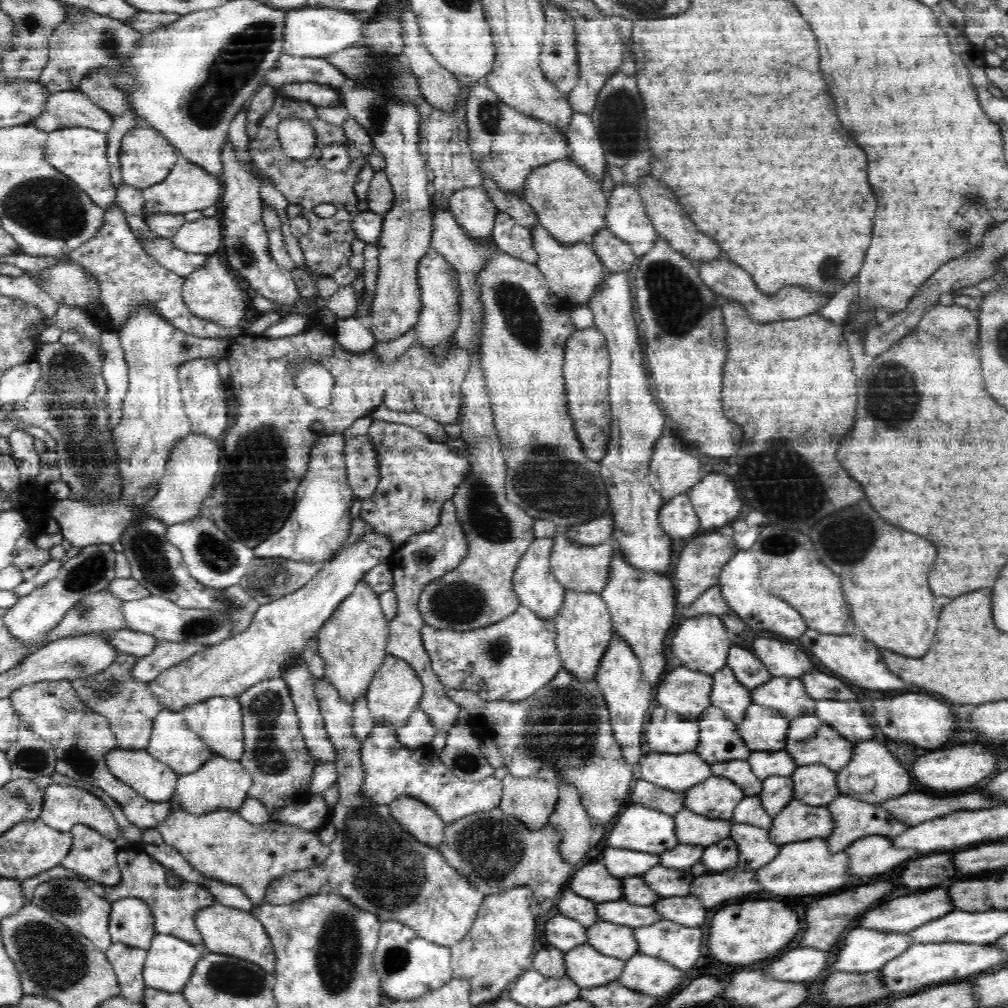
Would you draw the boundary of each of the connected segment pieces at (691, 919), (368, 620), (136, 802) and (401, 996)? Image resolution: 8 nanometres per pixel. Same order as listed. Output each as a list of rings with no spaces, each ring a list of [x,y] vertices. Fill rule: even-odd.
[[[694,895],[662,897],[654,904],[662,919],[680,923],[682,926],[700,926],[706,922],[708,909]]]
[[[362,578],[315,637],[321,658],[324,659],[325,679],[340,693],[342,701],[354,705],[355,701],[367,697],[374,674],[388,656],[388,636],[389,622],[380,607],[378,594]]]
[[[70,682],[30,683],[28,686],[18,687],[17,690],[14,690],[9,695],[9,700],[12,701],[20,718],[52,745],[57,759],[55,771],[58,774],[90,783],[105,790],[117,801],[127,819],[138,828],[152,828],[162,820],[166,820],[168,814],[173,811],[168,801],[149,801],[110,772],[105,757],[108,752],[118,748],[115,734],[110,728],[108,719],[88,708],[77,697],[77,693]]]
[[[383,922],[373,951],[373,970],[381,982],[381,992],[390,1001],[414,1001],[453,979],[451,949],[420,938],[401,922]]]

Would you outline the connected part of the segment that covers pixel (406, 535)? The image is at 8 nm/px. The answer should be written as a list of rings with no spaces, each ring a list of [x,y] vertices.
[[[375,420],[367,432],[372,437],[376,455],[378,455],[378,471],[380,479],[374,494],[362,501],[359,517],[368,527],[374,527],[380,534],[390,535],[392,546],[401,545],[415,534],[432,530],[439,522],[444,503],[452,499],[456,489],[466,480],[471,472],[471,461],[462,453],[449,447],[446,442],[439,443],[430,439],[427,434],[404,424],[391,424]]]

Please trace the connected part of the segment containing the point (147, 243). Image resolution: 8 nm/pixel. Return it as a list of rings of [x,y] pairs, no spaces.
[[[160,237],[156,238],[138,238],[142,243],[144,251],[150,257],[156,259],[158,263],[166,267],[167,270],[178,274],[184,278],[192,275],[198,268],[204,266],[208,262],[207,254],[194,254],[177,249],[171,239]]]

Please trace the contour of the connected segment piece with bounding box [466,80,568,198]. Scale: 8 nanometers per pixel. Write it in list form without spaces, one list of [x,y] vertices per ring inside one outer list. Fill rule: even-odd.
[[[484,80],[471,86],[466,111],[468,145],[473,161],[481,177],[492,181],[502,193],[523,198],[526,180],[536,168],[568,158],[568,142],[564,133],[506,105]]]

